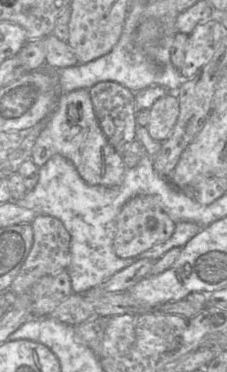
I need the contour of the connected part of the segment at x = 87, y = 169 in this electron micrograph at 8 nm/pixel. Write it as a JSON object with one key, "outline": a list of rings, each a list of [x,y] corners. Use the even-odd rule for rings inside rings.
{"outline":[[[81,88],[59,94],[55,109],[45,120],[34,143],[31,159],[40,167],[55,154],[70,160],[89,185],[111,187],[123,181],[126,166],[122,156],[111,146],[99,126],[88,89]]]}

